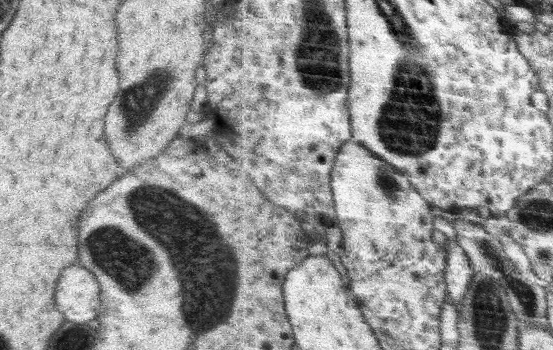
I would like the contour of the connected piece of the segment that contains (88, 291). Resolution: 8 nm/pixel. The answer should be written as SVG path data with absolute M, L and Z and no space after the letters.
M81 265L65 267L57 281L55 303L67 321L77 325L93 321L101 305L97 279Z

